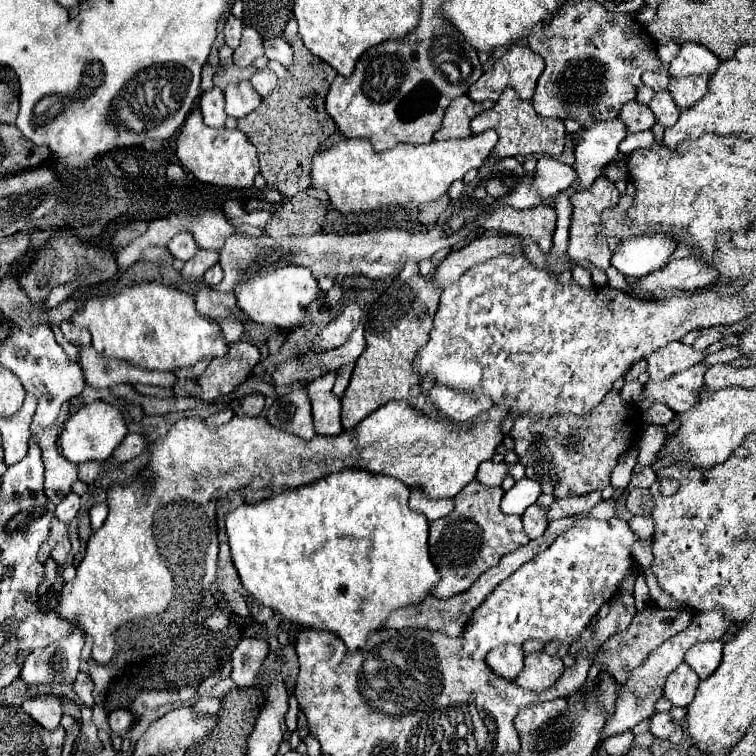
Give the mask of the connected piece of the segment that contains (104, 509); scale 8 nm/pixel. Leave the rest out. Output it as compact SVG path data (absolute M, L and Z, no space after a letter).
M106 502L94 504L94 506L90 508L90 522L92 522L92 530L94 530L94 532L102 526L102 522L106 520L106 516L108 516L108 504L106 504Z

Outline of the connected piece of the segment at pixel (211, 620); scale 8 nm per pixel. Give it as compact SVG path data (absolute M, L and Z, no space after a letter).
M212 614L212 616L206 618L206 628L212 630L212 632L222 630L226 624L228 624L228 618L224 614Z

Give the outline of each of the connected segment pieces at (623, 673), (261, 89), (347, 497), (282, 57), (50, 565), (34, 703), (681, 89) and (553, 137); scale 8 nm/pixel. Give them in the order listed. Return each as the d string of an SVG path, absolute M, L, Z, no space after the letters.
M648 604L648 606L632 618L630 626L624 632L616 632L602 644L602 666L608 674L612 674L616 678L618 684L626 682L628 674L638 664L642 664L642 660L646 660L646 656L654 648L658 648L658 644L662 644L670 636L676 636L678 632L682 632L682 628L686 628L686 624L690 624L690 620L692 620L692 612L688 612L688 610L666 610L666 608L656 608L656 604Z
M264 68L264 70L258 70L254 76L252 76L252 86L254 86L254 90L264 98L264 96L268 96L274 88L276 88L276 74L272 72L272 70L268 70L268 68Z
M342 470L338 474L330 474L330 476L322 478L318 482L286 490L268 500L262 500L256 504L242 504L226 516L226 530L228 530L230 548L232 548L232 562L238 570L238 576L240 576L244 588L262 606L268 606L268 608L280 612L284 618L288 618L296 624L302 624L306 628L334 632L346 644L346 648L350 652L358 652L366 644L366 638L372 632L378 632L384 626L384 620L394 610L408 608L408 606L420 606L424 602L424 598L430 596L432 586L436 586L440 580L440 574L428 554L428 520L420 512L414 512L408 508L408 498L410 498L410 488L406 488L400 480L380 476L380 474L370 474L364 470Z
M281 37L265 38L264 54L269 60L276 60L288 68L293 63L293 50Z
M48 558L46 564L44 564L44 580L38 586L38 594L46 594L52 588L52 584L56 580L56 574L58 574L58 564L52 558Z
M40 696L40 698L30 698L22 704L24 712L32 716L40 726L46 730L54 730L60 726L62 718L62 704L56 696Z
M688 76L682 80L670 80L668 92L674 100L674 104L680 110L688 110L692 108L708 90L708 78L710 76Z
M506 88L500 96L500 100L488 108L486 112L472 118L470 128L474 134L480 134L488 128L494 128L498 132L498 142L492 150L494 156L528 156L528 154L548 154L552 158L558 158L564 150L564 138L566 128L560 118L542 118L536 114L532 102L522 100L514 88Z

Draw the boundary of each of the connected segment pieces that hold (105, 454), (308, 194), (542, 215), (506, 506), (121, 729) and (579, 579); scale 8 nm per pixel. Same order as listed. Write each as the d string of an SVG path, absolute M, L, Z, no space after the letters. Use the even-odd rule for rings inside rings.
M96 400L88 406L80 408L74 416L70 416L66 420L62 434L60 434L62 456L74 464L90 462L90 460L104 462L112 456L112 452L118 448L118 444L124 440L126 434L128 434L128 428L126 428L126 422L122 418L122 412L118 410L118 406Z
M306 188L284 202L266 224L266 234L280 236L308 236L322 228L328 212L328 196L318 188Z
M546 204L528 208L528 210L502 206L496 212L492 212L492 216L484 222L484 228L506 232L506 234L516 234L516 236L528 236L546 254L552 248L556 212L552 206L546 206Z
M522 478L518 480L502 498L502 512L504 514L518 514L522 516L522 512L534 504L538 500L538 496L542 494L540 484L532 478Z
M114 710L110 714L110 728L116 734L124 734L134 724L134 720L136 718L132 716L132 712L128 712L128 710Z
M582 518L576 526L568 532L560 534L550 548L536 554L530 562L522 564L514 574L502 580L488 598L472 612L472 618L464 626L462 632L462 646L464 652L472 658L484 658L492 648L504 644L524 644L526 640L558 640L558 642L576 642L580 634L590 626L592 618L598 614L600 606L610 602L620 588L624 576L632 572L636 566L634 558L630 556L632 544L638 536L630 530L628 520L610 518L610 520L596 520L596 518Z

